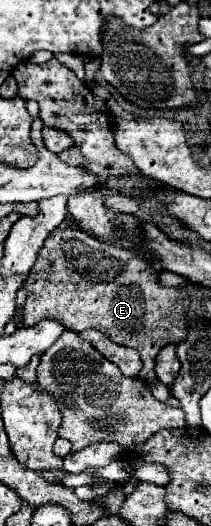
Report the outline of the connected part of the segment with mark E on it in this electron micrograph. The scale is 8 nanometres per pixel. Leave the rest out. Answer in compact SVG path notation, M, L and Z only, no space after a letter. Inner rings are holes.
M75 227L67 231L55 229L55 233L47 237L21 287L27 289L25 327L53 319L73 331L97 329L113 343L137 349L143 361L139 377L147 383L157 381L153 369L159 349L169 343L179 343L187 335L187 311L191 305L183 291L161 287L157 273L129 249L105 245Z

